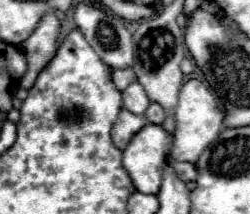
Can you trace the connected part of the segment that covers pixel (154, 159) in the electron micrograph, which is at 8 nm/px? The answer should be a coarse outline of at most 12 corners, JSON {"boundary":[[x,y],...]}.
{"boundary":[[145,124],[123,150],[135,188],[157,194],[173,134]]}

